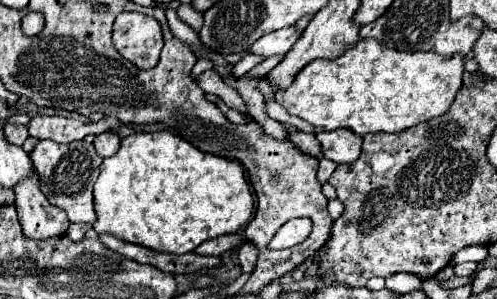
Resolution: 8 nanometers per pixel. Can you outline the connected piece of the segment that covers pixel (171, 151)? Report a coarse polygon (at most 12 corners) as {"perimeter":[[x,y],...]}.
{"perimeter":[[167,131],[103,159],[93,229],[175,255],[237,233],[239,163]]}

